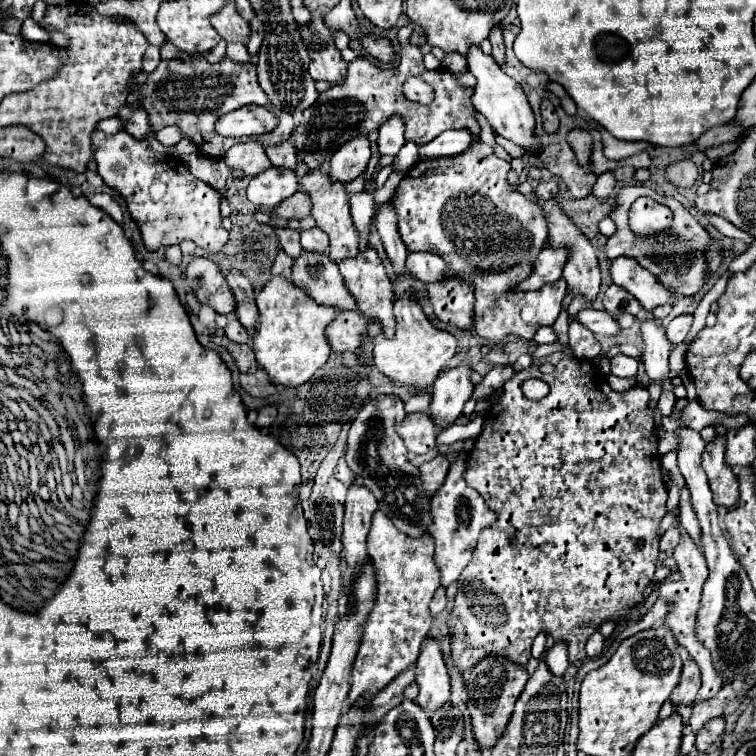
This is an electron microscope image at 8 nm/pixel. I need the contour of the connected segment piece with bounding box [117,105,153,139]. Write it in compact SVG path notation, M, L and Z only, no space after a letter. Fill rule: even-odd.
M127 105L119 111L121 119L125 119L125 131L133 137L147 139L153 133L153 127L149 125L149 115L145 115L145 109L129 109Z

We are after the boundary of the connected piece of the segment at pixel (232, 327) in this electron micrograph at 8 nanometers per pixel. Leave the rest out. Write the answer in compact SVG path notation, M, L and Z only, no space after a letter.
M233 317L231 321L229 321L229 325L225 327L225 335L231 339L231 341L235 341L235 343L247 343L249 341L249 335L247 335L247 331L245 331L245 327Z

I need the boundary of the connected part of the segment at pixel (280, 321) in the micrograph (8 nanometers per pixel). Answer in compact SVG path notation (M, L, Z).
M281 275L271 277L265 287L257 293L259 321L253 333L253 353L259 367L267 371L273 385L299 387L307 383L313 373L327 363L331 347L325 339L325 327L335 319L337 309L317 305L301 289Z

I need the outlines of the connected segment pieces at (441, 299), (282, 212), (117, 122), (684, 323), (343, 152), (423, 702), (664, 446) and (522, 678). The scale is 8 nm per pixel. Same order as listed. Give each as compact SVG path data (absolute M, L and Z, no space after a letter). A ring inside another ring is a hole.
M459 279L429 283L427 295L433 305L433 313L439 321L461 331L473 329L475 297L469 283Z
M297 191L289 197L289 201L283 201L271 213L281 219L305 219L311 213L311 197L305 191Z
M117 117L103 120L97 124L96 130L103 131L109 135L118 133L124 129L124 123Z
M679 315L679 317L675 317L667 325L667 337L669 337L669 341L673 345L679 345L687 337L687 333L691 329L691 323L693 323L693 315Z
M359 135L353 141L345 143L339 151L335 151L329 163L331 165L329 177L333 177L333 181L349 183L367 171L369 159L371 159L369 139L365 135Z
M431 639L423 645L419 659L417 659L417 671L415 671L415 683L419 685L419 695L415 703L431 717L437 709L445 705L449 699L449 673L443 661L443 655L439 651L439 641Z
M666 431L658 441L658 453L663 455L669 451L676 451L678 445L678 437L675 432Z
M487 657L481 663L477 663L469 673L463 675L463 683L467 687L469 693L469 717L471 717L471 725L473 725L473 737L477 741L479 749L491 749L497 739L501 737L501 733L505 731L509 717L513 713L513 705L517 701L517 697L521 695L529 675L523 667L513 665L511 661L503 659L503 657Z

